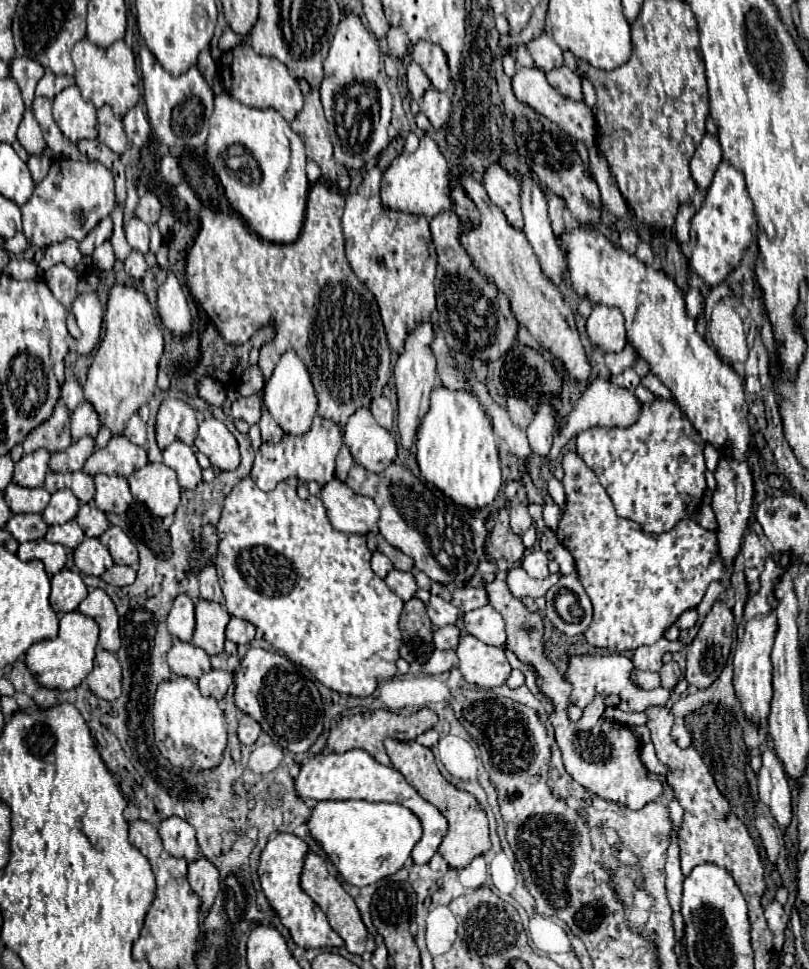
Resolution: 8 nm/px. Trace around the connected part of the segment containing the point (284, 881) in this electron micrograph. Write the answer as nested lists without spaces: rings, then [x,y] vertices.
[[[279,833],[269,839],[265,851],[261,853],[261,865],[259,865],[259,879],[265,897],[273,905],[273,909],[279,913],[281,923],[291,931],[293,941],[299,947],[305,949],[319,949],[319,947],[341,947],[343,939],[331,929],[327,915],[321,911],[321,907],[301,889],[301,871],[303,871],[303,859],[309,851],[309,845],[291,833]]]

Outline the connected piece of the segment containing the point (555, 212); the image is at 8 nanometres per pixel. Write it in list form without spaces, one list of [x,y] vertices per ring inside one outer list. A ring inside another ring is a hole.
[[[551,195],[551,199],[549,199],[549,217],[551,217],[551,223],[553,223],[553,233],[557,233],[557,235],[561,235],[563,227],[565,227],[563,211],[565,211],[563,197]]]

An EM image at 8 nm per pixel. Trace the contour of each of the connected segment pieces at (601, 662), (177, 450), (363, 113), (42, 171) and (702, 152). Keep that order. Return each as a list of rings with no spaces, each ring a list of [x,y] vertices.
[[[611,653],[611,655],[569,655],[569,667],[567,667],[567,681],[573,685],[571,691],[571,703],[575,703],[577,707],[585,709],[595,695],[601,697],[609,697],[609,695],[617,695],[619,701],[619,709],[623,711],[647,711],[649,707],[661,707],[667,703],[669,699],[669,691],[663,687],[645,691],[641,687],[637,687],[631,679],[633,673],[633,661],[631,657],[623,655],[623,653]]]
[[[175,441],[163,451],[163,463],[167,467],[175,469],[179,485],[183,489],[193,491],[197,487],[197,483],[201,483],[201,467],[197,463],[195,451],[193,451],[193,447],[185,445],[183,441]]]
[[[353,13],[345,15],[333,37],[329,55],[325,59],[325,79],[321,83],[321,101],[325,107],[325,117],[329,121],[331,143],[335,149],[335,159],[347,169],[361,169],[371,159],[377,159],[389,143],[387,127],[391,121],[391,93],[387,89],[387,77],[381,71],[381,55],[373,35],[363,27],[361,19]]]
[[[45,149],[43,155],[31,155],[27,165],[29,165],[29,171],[31,171],[31,177],[35,181],[35,185],[39,185],[39,181],[43,181],[43,177],[47,175],[49,171],[49,163],[51,163],[51,151]]]
[[[707,133],[703,137],[701,145],[697,147],[695,155],[691,157],[691,163],[689,163],[691,177],[699,185],[701,193],[705,193],[709,189],[709,185],[713,181],[713,175],[715,175],[715,169],[717,169],[721,159],[723,159],[723,153],[721,153],[721,145],[719,145],[717,137]]]

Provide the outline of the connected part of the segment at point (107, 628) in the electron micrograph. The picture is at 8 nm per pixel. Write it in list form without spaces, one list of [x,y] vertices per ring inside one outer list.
[[[103,589],[91,591],[79,605],[79,611],[91,619],[97,621],[101,633],[99,633],[99,643],[107,651],[117,651],[121,647],[119,641],[119,623],[117,623],[117,611],[113,601]]]

